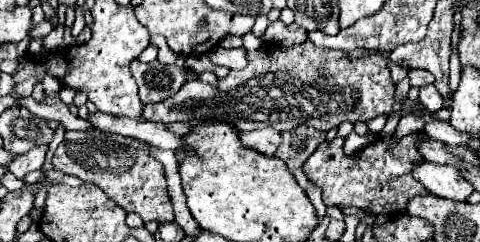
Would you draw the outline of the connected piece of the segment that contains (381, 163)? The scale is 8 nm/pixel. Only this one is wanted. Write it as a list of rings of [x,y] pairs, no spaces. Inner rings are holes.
[[[412,135],[400,139],[400,143],[394,149],[388,149],[388,141],[378,139],[350,157],[344,155],[342,147],[342,137],[324,141],[302,165],[302,171],[306,173],[308,181],[312,185],[316,183],[316,187],[322,189],[322,199],[326,207],[334,205],[338,209],[344,209],[354,205],[370,215],[396,215],[404,213],[406,201],[412,195],[426,191],[412,177],[412,163],[416,159],[422,159],[422,155],[416,151],[416,141],[412,139]]]

